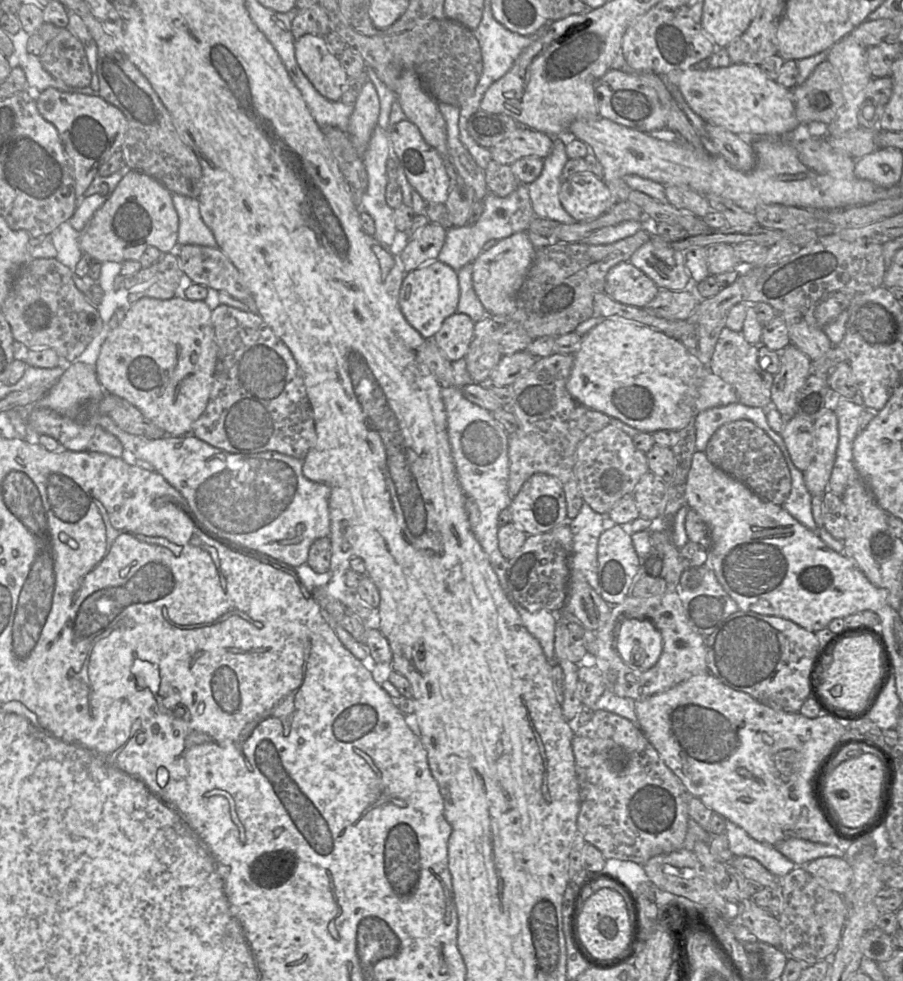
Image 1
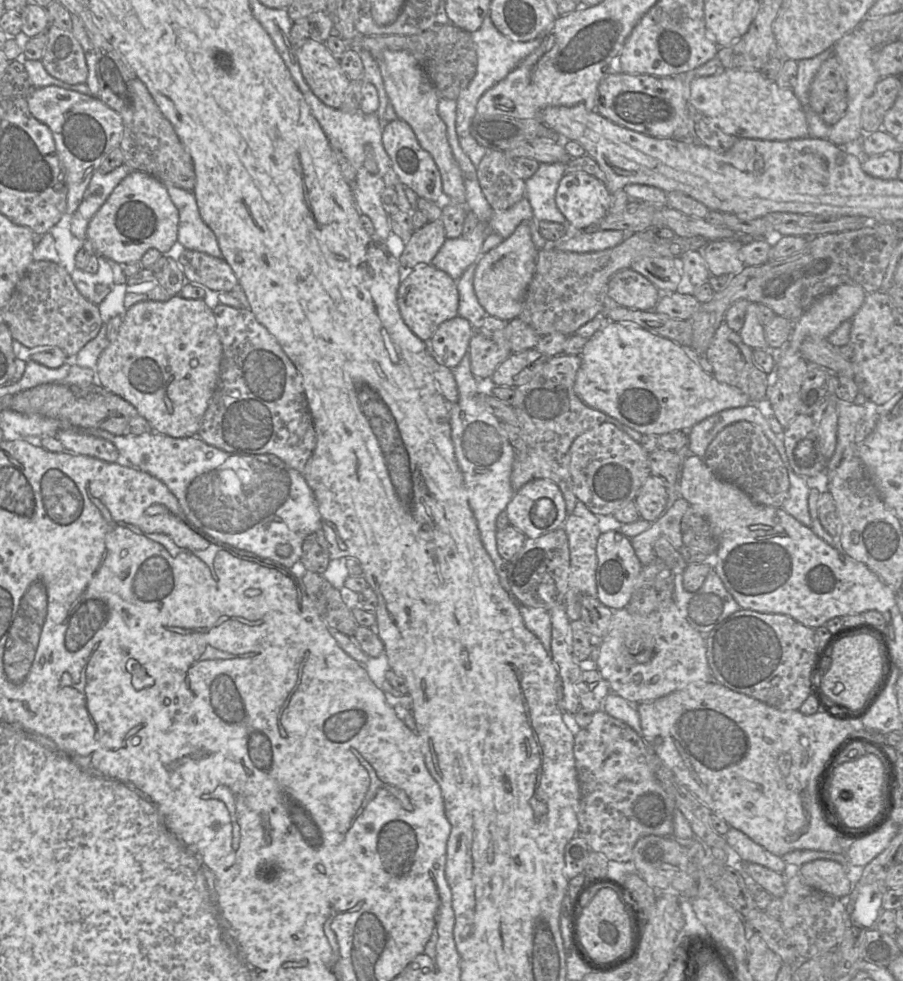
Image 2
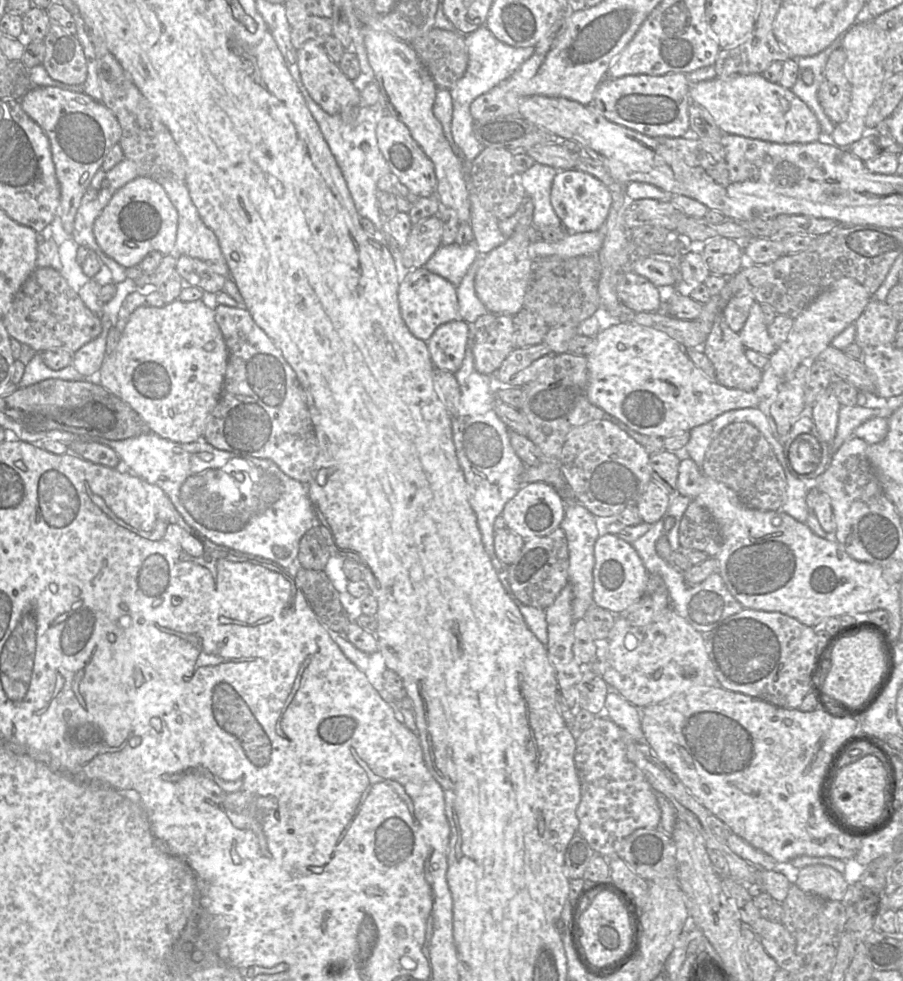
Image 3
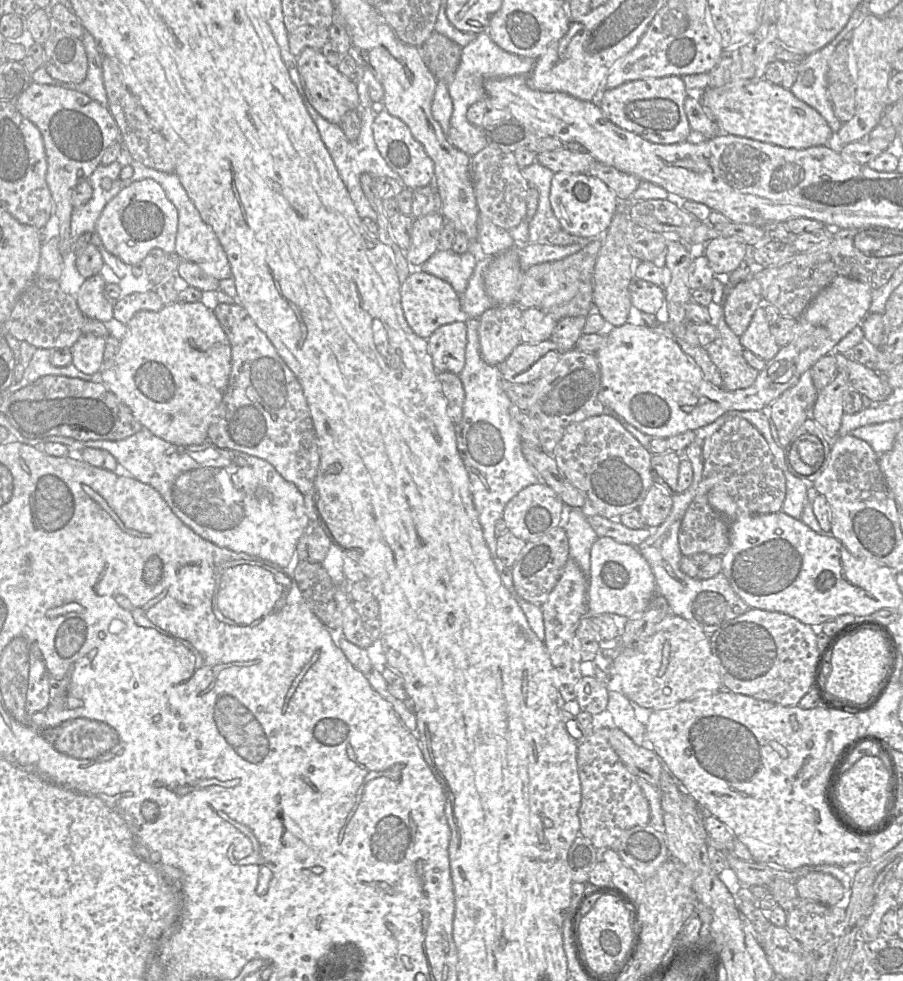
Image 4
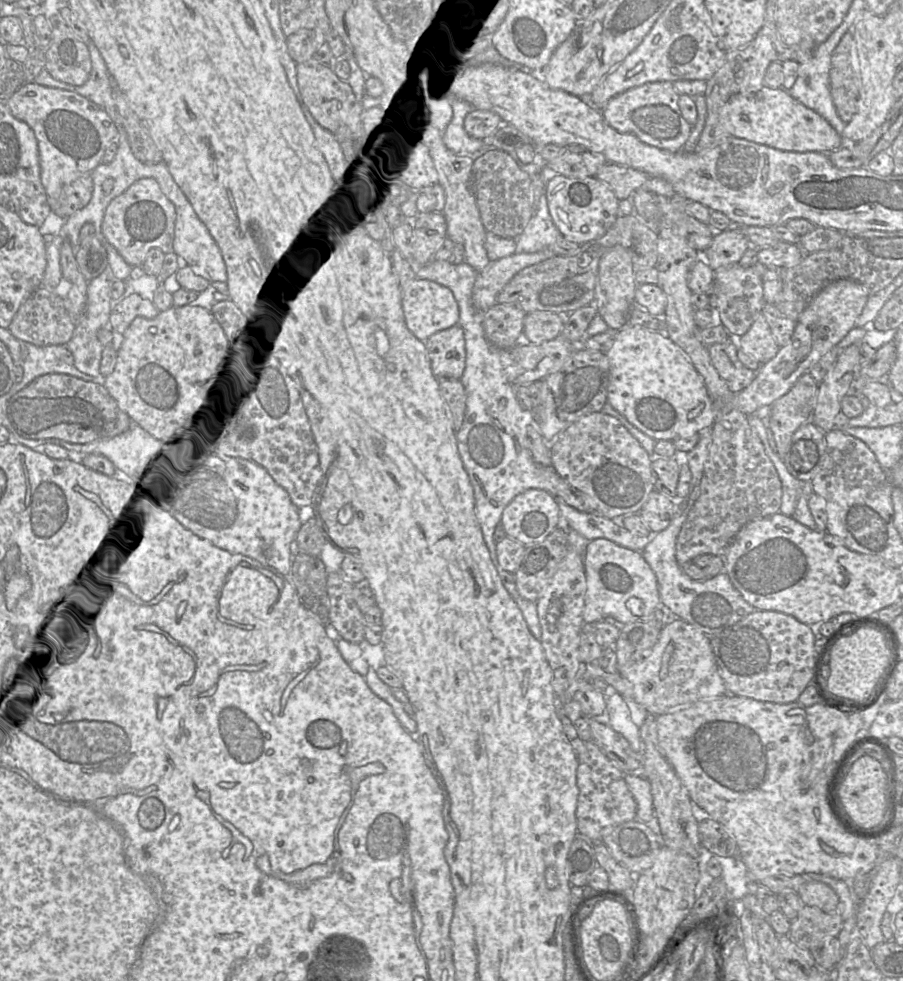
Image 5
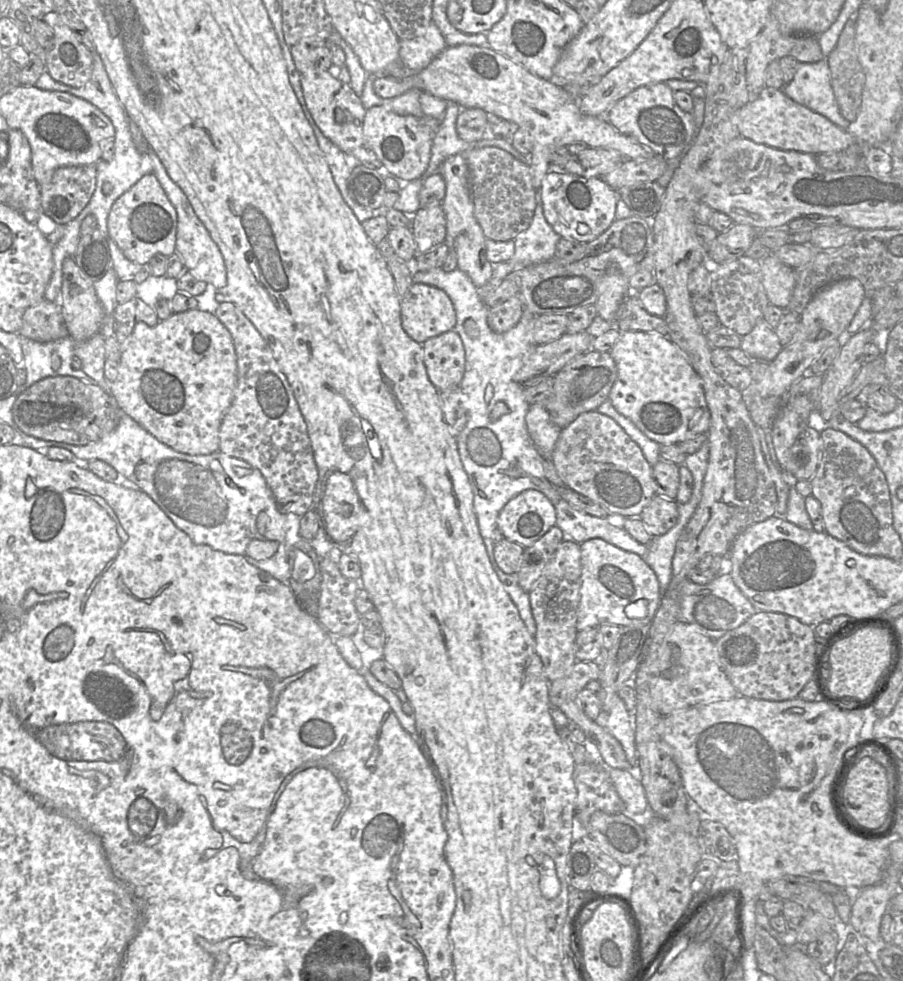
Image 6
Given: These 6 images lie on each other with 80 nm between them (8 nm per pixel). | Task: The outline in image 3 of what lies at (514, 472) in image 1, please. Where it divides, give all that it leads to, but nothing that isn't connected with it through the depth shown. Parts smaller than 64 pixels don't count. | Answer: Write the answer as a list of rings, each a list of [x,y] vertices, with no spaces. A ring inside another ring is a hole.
[[[565,352],[556,355],[534,380],[522,387],[524,400],[519,410],[528,420],[527,436],[546,455],[546,461],[539,466],[525,466],[520,477],[521,486],[545,482],[552,485],[564,500],[567,481],[561,472],[560,457],[566,437],[577,426],[605,418],[606,412],[588,400],[587,385],[587,357]]]

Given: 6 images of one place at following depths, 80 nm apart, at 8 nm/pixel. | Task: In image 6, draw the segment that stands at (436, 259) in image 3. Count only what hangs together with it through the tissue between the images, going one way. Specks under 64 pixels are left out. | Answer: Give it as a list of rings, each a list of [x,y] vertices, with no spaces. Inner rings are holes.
[[[442,267],[429,271],[414,270],[412,282],[435,286],[449,296],[456,314],[456,325],[452,330],[458,333],[461,340],[461,324],[464,325],[466,319],[488,314],[489,308],[484,304],[479,289],[468,275],[458,268],[450,272],[444,271]]]

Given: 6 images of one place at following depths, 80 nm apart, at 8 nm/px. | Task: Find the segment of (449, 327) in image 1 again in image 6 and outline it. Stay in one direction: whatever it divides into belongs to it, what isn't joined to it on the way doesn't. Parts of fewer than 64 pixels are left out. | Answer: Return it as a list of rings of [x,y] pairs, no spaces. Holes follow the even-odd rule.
[[[449,330],[422,345],[428,378],[438,391],[460,386],[465,371],[465,349],[458,333]]]

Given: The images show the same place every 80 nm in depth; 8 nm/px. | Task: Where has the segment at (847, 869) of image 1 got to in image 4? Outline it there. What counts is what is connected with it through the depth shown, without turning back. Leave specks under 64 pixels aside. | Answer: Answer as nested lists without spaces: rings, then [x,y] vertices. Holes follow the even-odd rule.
[[[810,872],[800,877],[795,887],[800,898],[829,906],[837,905],[844,895],[842,883],[833,875],[822,872]]]

